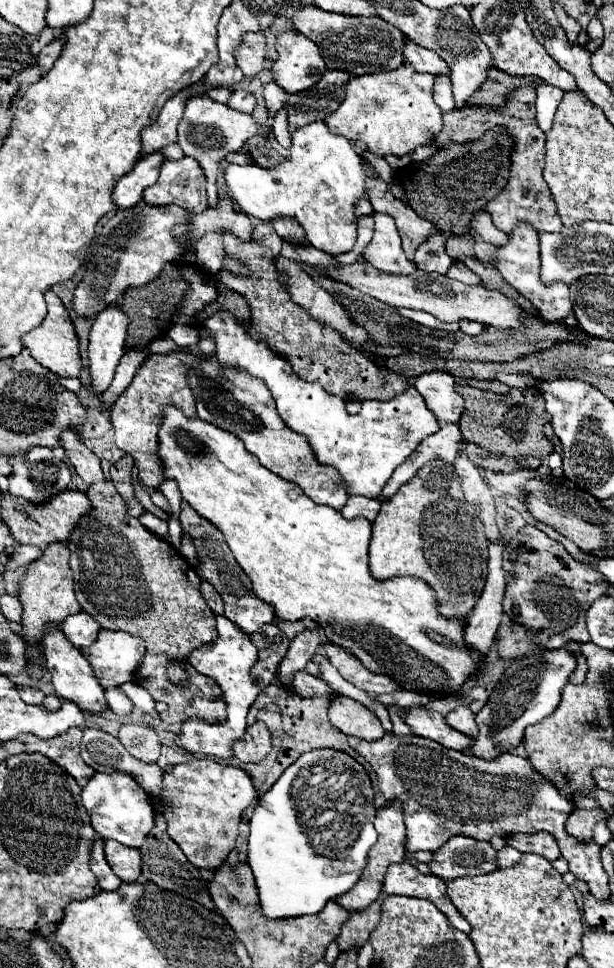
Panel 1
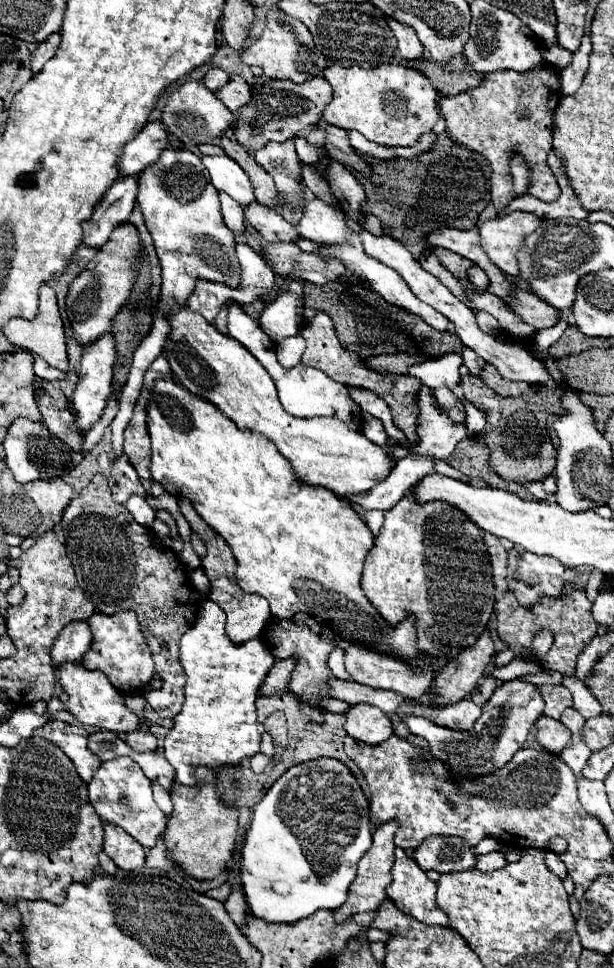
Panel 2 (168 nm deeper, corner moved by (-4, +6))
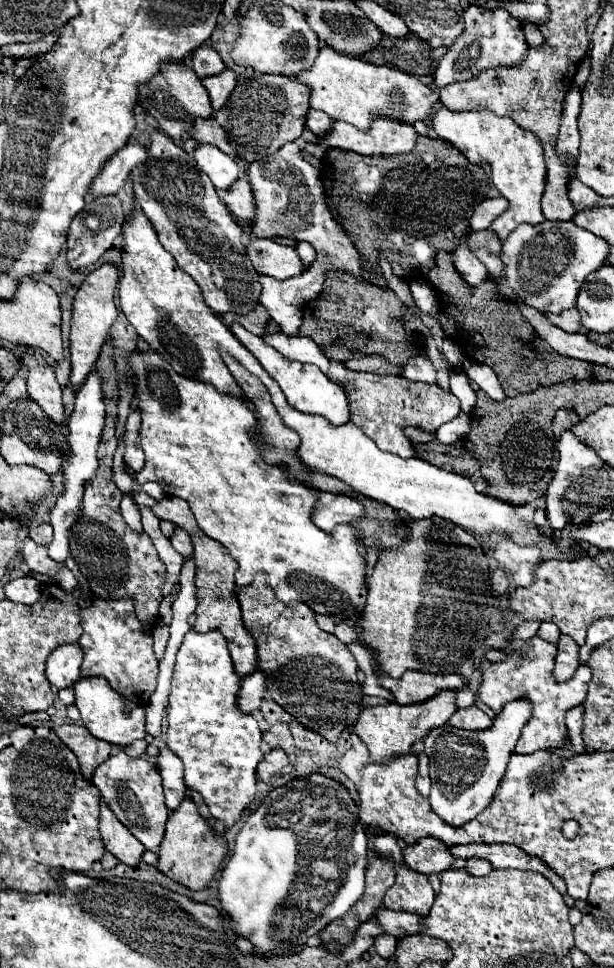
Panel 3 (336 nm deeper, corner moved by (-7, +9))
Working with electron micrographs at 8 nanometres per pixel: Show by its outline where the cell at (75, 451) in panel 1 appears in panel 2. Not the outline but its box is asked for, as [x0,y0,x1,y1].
[35,377,83,451]

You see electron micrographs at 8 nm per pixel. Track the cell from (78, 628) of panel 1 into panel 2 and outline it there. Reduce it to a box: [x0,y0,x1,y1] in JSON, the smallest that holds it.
[51,621,91,667]

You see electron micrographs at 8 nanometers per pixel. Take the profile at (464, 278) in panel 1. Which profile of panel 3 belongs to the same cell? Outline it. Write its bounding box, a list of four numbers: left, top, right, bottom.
[454,244,488,284]

